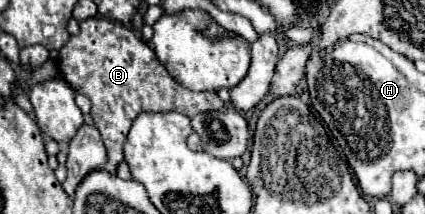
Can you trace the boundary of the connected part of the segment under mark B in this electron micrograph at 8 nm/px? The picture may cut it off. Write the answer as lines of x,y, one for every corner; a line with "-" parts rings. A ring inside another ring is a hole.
91,17
81,21
81,31
69,37
67,45
59,51
57,61
63,79
81,95
91,99
91,117
99,129
105,149
109,173
117,173
119,163
123,163
123,143
127,139
131,123
141,113
161,113
179,111
187,117
197,113
223,109
223,101
213,91
191,91
177,83
167,69
159,63
155,51
139,39
131,29
121,23
113,23
103,17

